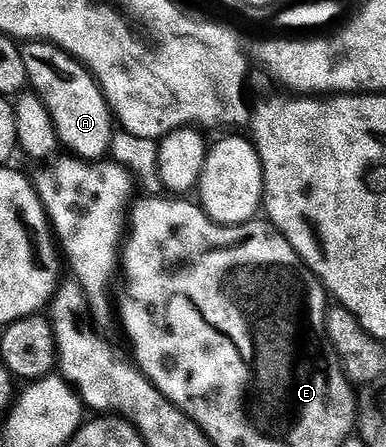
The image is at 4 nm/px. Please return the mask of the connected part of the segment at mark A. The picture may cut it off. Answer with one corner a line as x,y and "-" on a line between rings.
55,46
44,49
44,62
26,59
28,83
34,95
46,106
64,149
87,161
102,161
111,151
115,133
115,117
106,102
105,93
85,65
78,63

